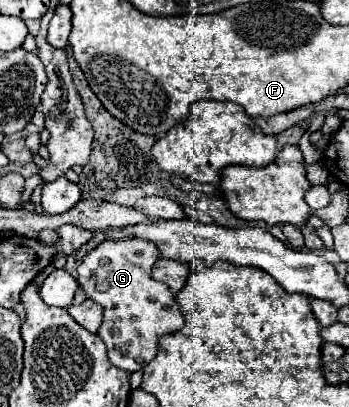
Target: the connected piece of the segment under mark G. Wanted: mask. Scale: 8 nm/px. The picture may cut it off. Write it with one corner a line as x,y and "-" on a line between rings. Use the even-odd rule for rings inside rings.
143,238
105,240
91,250
79,264
79,286
85,294
103,306
103,324
99,336
107,344
107,356
113,366
137,372
145,368
157,354
161,336
177,332
185,326
185,312
171,288
151,278
153,264
159,260
157,244

